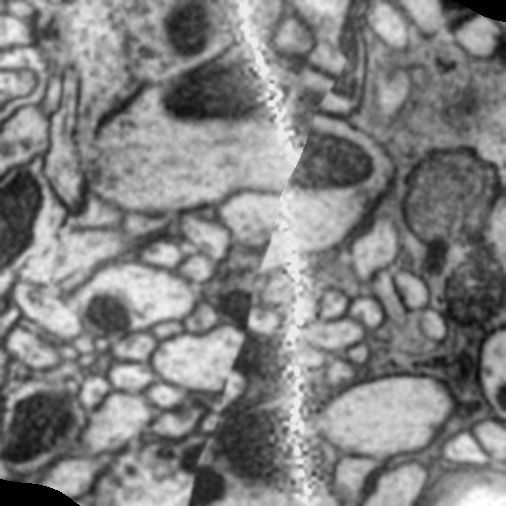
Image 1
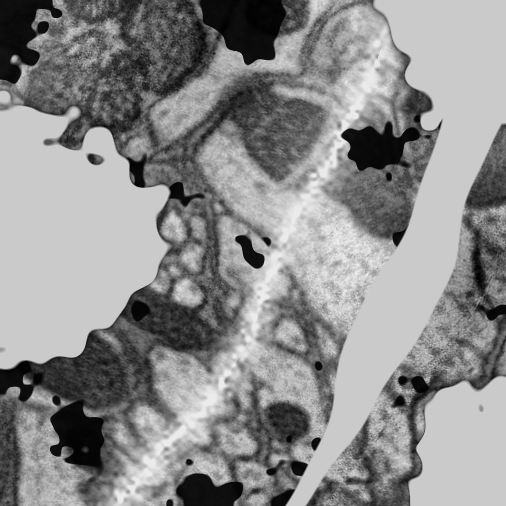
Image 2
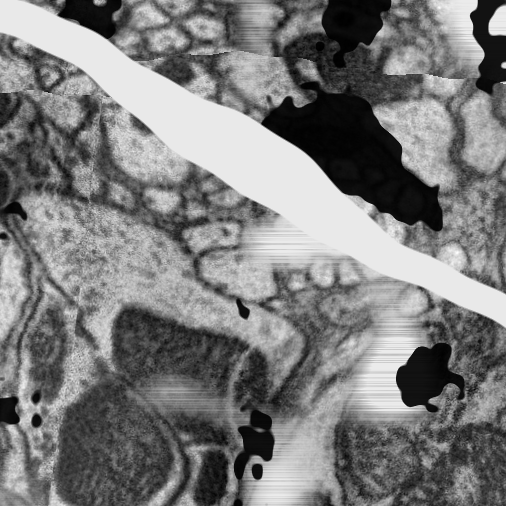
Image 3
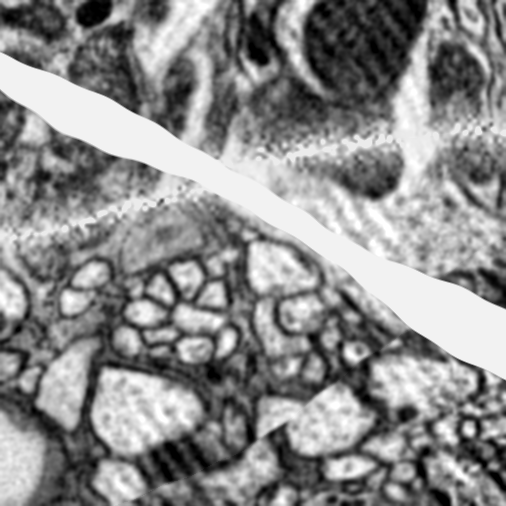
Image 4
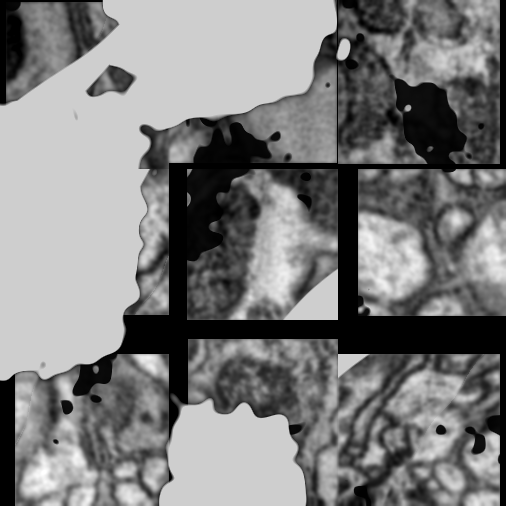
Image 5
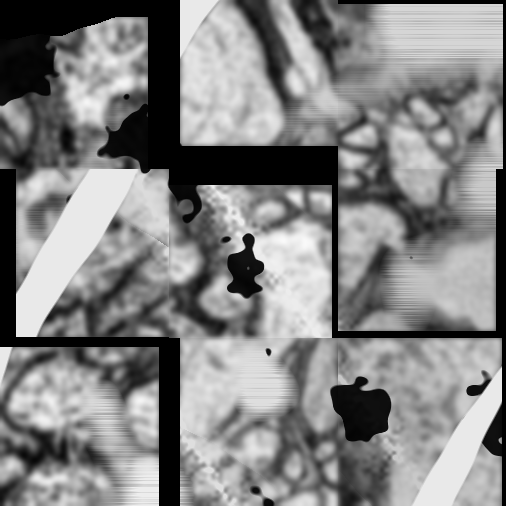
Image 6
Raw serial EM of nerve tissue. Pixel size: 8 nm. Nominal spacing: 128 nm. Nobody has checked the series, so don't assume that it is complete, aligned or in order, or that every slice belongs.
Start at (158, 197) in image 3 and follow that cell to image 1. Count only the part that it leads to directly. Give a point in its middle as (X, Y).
(161, 253)

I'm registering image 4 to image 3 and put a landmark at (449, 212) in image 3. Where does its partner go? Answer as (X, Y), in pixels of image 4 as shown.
(75, 332)

